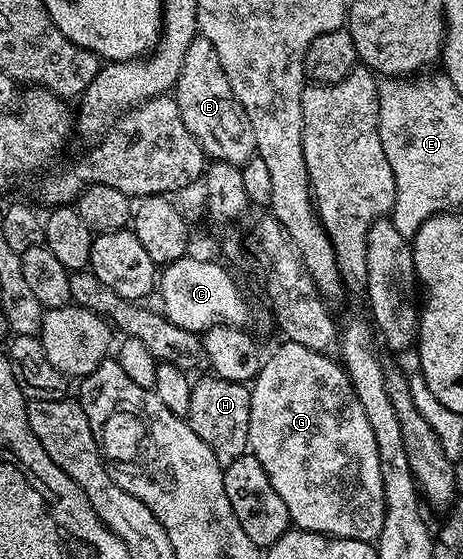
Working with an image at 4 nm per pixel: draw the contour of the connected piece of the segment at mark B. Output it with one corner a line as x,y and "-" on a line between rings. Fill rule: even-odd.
197,35
193,43
189,43
189,51
185,51
185,63
181,67
173,96
181,111
181,119
185,119
185,127
189,127
189,135
195,137
206,158
242,167
249,158
256,156
253,123
249,123
249,115
245,115
237,95
233,95
233,87
229,87
229,75
225,75
225,67
221,67
221,59
217,59
217,51
213,51
213,43
209,43
209,39

